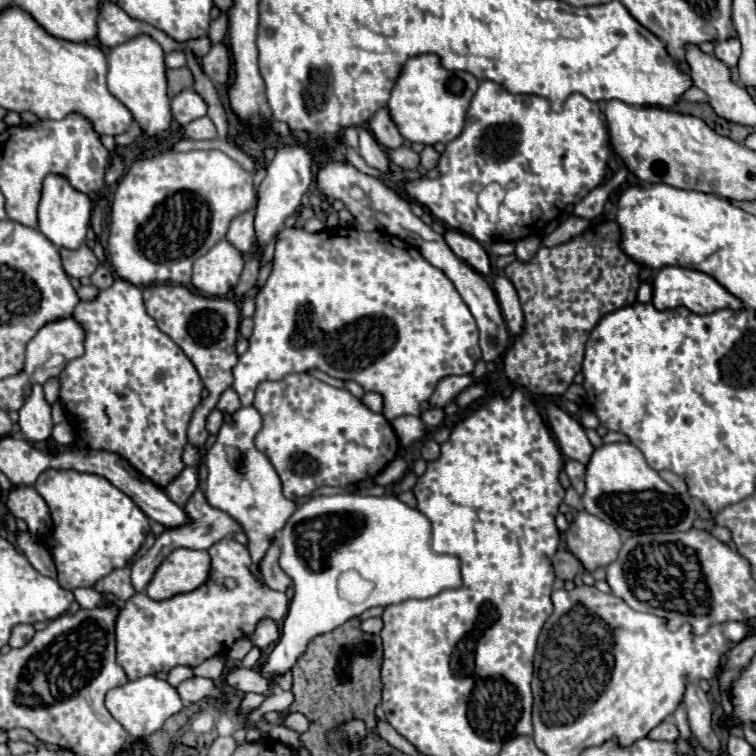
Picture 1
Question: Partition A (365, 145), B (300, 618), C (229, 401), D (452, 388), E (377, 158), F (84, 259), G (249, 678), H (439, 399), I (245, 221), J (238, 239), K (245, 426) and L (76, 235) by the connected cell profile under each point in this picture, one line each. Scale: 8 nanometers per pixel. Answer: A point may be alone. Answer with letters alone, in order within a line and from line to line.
A E
B
C
D H
F
G
I J
K
L

